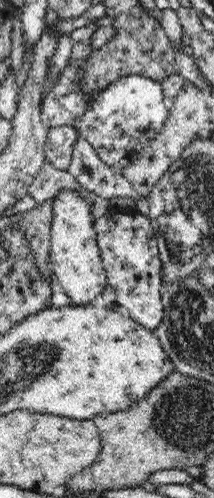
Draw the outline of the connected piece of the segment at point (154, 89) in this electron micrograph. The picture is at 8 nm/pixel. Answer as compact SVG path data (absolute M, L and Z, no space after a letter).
M133 74L119 78L101 90L76 127L103 162L121 170L133 164L141 150L163 132L169 112L170 101L163 93L163 85L151 78Z

